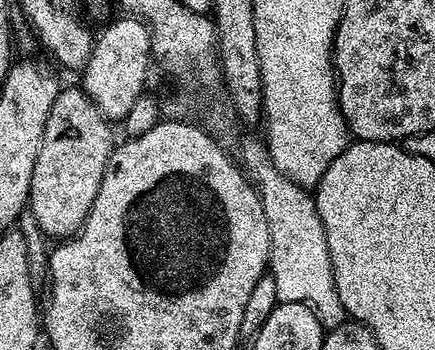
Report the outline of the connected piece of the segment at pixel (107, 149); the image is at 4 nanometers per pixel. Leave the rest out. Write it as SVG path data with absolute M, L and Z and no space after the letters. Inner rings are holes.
M62 87L47 120L27 205L37 219L36 227L46 237L72 238L84 227L115 156L112 127L109 117L84 87Z

